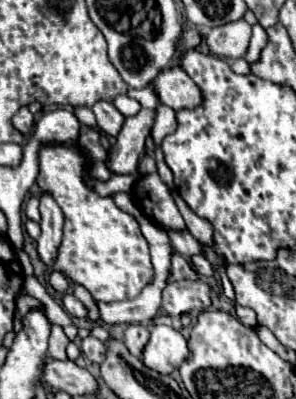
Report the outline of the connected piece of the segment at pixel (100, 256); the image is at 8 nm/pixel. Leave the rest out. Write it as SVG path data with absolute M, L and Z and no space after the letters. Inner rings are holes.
M64 144L54 148L40 148L38 164L38 186L54 196L66 216L62 244L52 264L52 288L60 294L66 294L68 284L76 282L82 284L94 296L94 300L102 302L128 300L138 296L152 280L150 252L138 222L130 214L116 208L112 198L100 198L84 184L88 160L80 148L70 148Z

